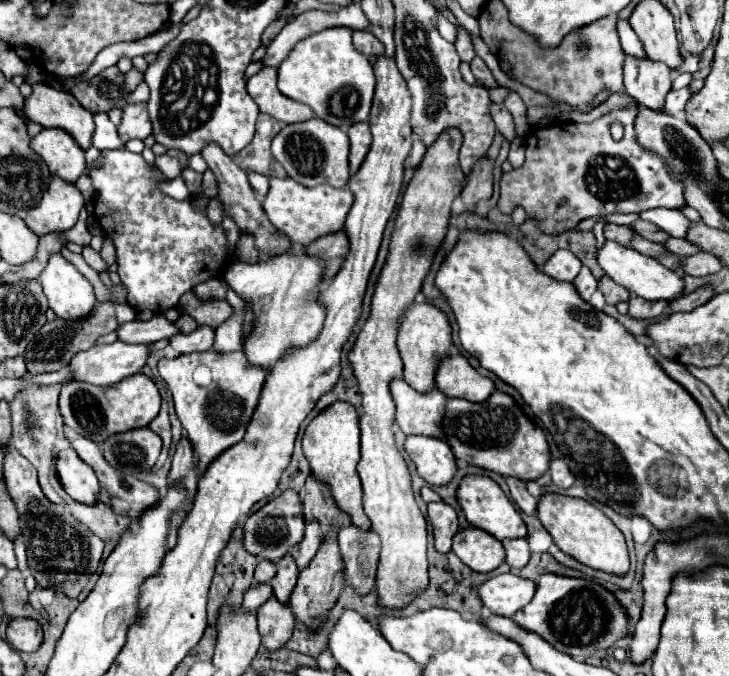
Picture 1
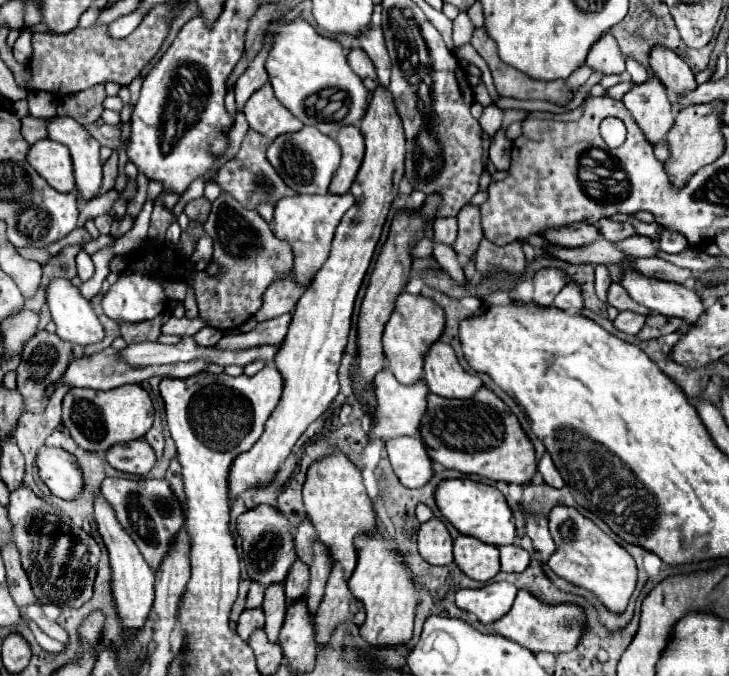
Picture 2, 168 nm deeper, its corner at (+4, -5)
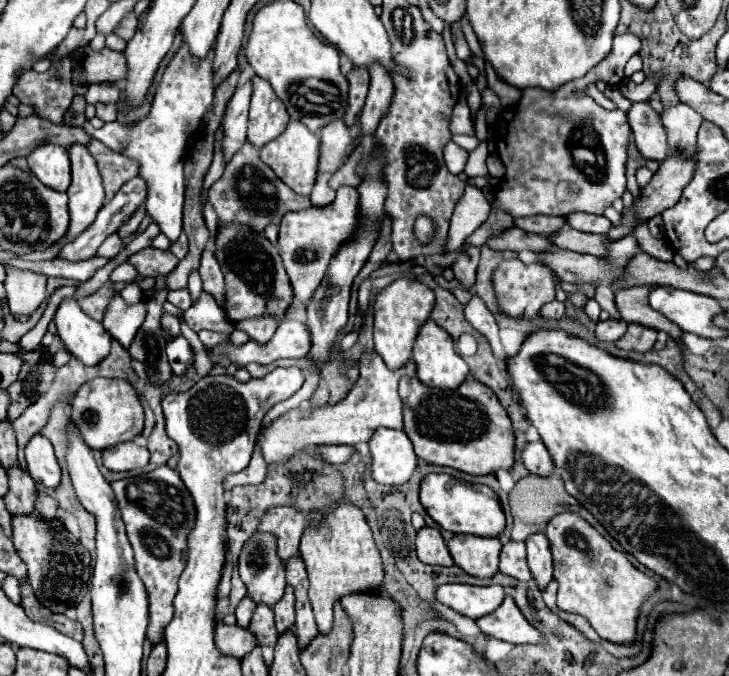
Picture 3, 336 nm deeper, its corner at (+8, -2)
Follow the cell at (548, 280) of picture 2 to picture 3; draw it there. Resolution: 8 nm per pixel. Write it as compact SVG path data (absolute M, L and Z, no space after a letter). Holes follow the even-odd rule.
M518 259L512 261L504 261L492 275L492 283L498 295L498 303L500 309L510 315L510 317L526 317L532 319L538 315L538 311L542 309L544 303L554 299L554 279L552 279L552 271L546 265L524 265Z

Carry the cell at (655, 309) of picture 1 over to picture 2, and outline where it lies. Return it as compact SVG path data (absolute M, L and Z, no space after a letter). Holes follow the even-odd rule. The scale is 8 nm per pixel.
M620 312L612 324L614 324L614 328L618 328L620 332L626 332L626 334L634 334L634 336L636 336L636 334L642 330L644 320L646 320L646 316L642 316L642 314Z

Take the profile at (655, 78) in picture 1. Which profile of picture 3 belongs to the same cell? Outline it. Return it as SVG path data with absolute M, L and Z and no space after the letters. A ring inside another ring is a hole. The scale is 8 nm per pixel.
M648 101L632 103L632 107L628 109L628 123L634 131L636 147L642 157L662 161L670 153L662 115Z

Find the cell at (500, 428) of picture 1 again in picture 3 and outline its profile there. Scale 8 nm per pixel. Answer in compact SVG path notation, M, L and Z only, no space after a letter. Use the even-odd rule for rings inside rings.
M402 377L400 397L404 401L404 431L422 461L454 467L470 475L488 475L514 467L514 431L510 417L498 397L474 377L468 377L454 391L428 389L418 377Z

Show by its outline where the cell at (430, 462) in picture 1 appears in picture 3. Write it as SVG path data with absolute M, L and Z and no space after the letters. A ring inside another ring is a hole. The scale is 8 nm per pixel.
M376 429L368 441L372 453L372 477L382 485L402 485L406 483L416 465L416 453L412 441L404 431L396 429Z

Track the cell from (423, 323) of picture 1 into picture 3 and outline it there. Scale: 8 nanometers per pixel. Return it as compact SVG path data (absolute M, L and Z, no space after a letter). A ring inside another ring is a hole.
M398 279L378 293L374 303L374 349L384 359L388 369L396 371L412 359L412 347L418 331L430 319L432 309L434 293L418 281Z

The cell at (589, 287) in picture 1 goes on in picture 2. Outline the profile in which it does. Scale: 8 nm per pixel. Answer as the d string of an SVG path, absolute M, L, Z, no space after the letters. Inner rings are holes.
M566 284L566 288L554 298L554 308L564 312L580 312L582 310L582 292L576 284Z

